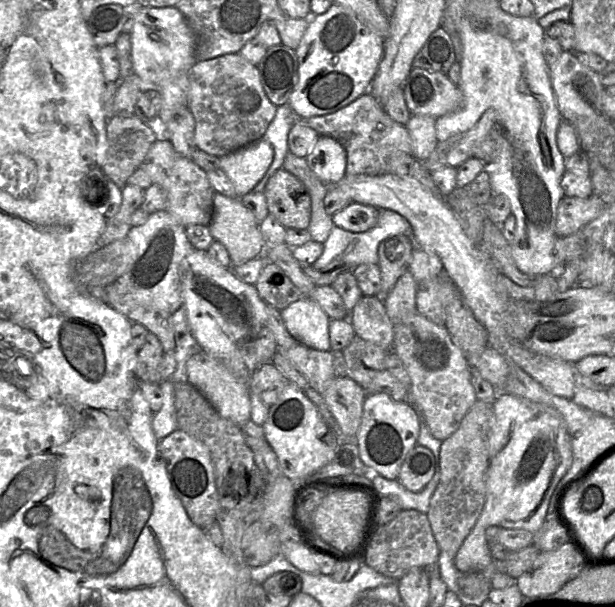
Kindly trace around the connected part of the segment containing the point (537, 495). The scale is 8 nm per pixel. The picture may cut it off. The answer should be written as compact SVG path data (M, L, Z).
M499 391L492 406L486 501L476 525L455 556L455 566L460 572L481 572L491 564L486 539L488 527L523 529L535 534L546 518L557 484L572 462L570 437L555 408Z

